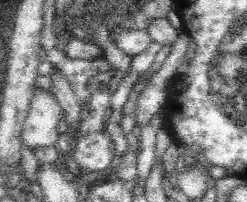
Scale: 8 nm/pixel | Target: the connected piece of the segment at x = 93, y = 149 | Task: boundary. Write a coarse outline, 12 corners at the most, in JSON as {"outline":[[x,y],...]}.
{"outline":[[105,129],[77,141],[75,162],[101,171],[114,157],[114,143]]}

